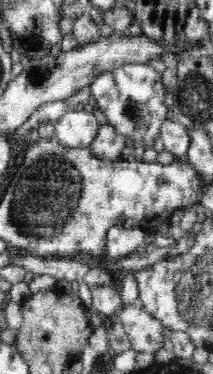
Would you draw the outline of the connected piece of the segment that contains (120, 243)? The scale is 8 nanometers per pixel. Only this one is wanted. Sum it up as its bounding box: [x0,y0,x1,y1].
[104,225,146,259]

